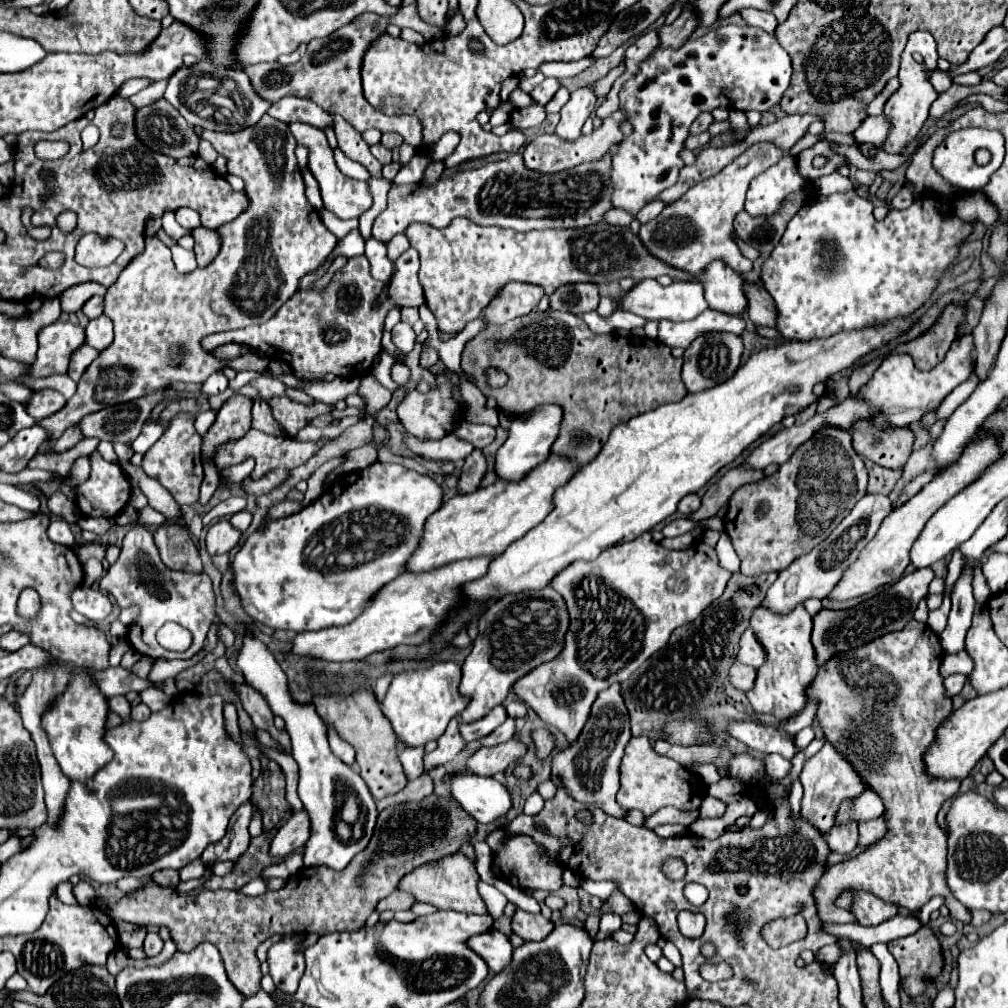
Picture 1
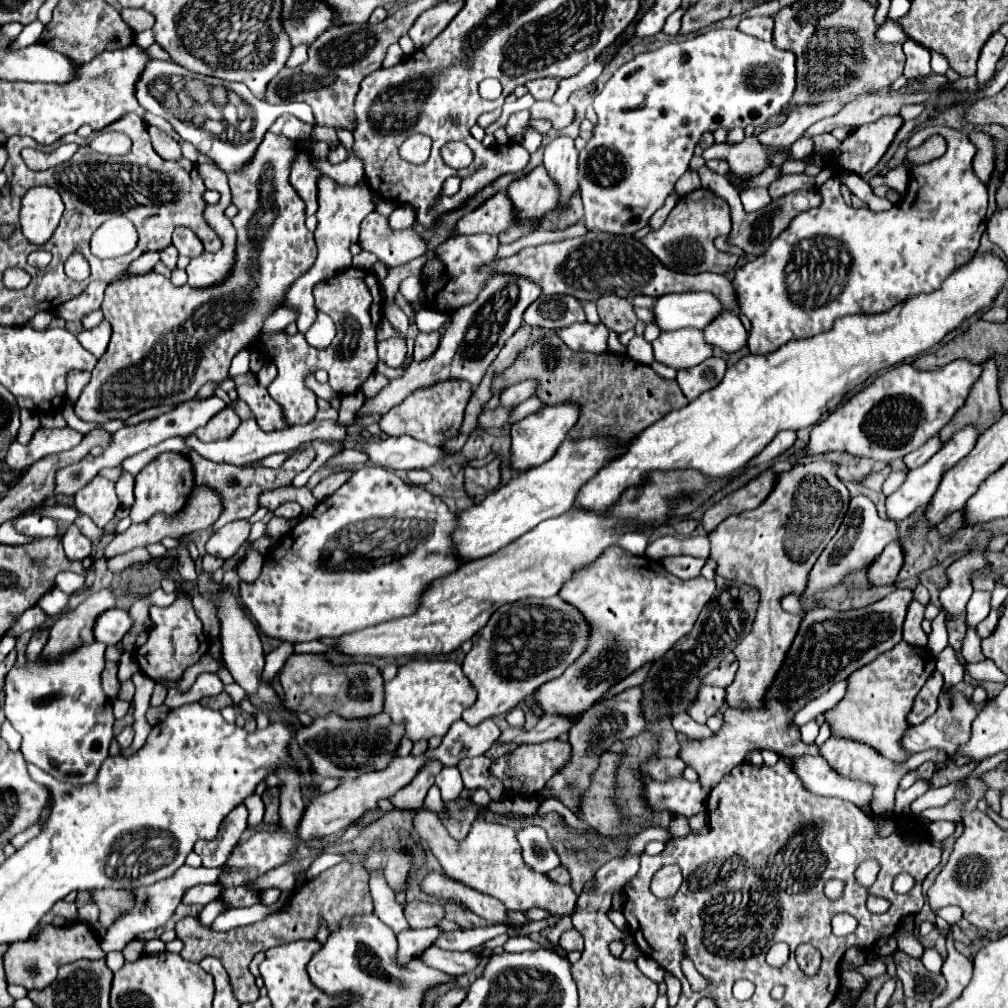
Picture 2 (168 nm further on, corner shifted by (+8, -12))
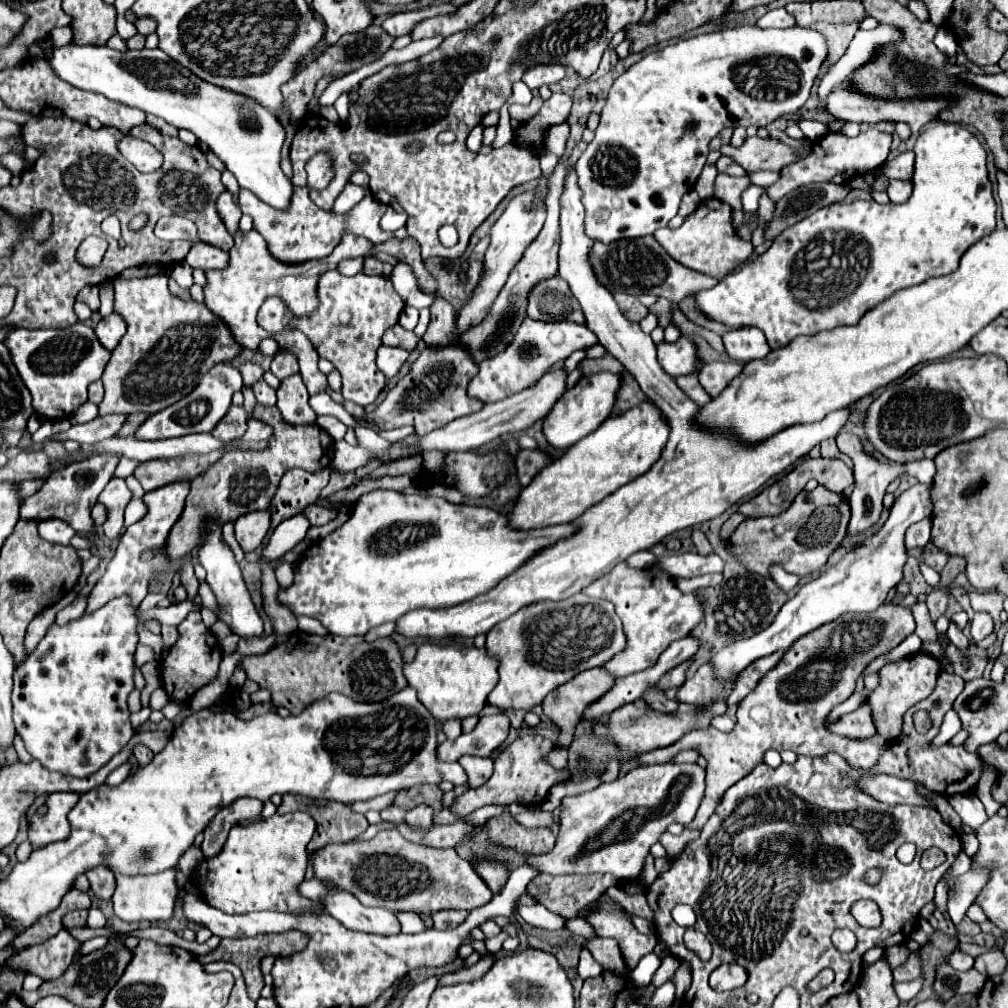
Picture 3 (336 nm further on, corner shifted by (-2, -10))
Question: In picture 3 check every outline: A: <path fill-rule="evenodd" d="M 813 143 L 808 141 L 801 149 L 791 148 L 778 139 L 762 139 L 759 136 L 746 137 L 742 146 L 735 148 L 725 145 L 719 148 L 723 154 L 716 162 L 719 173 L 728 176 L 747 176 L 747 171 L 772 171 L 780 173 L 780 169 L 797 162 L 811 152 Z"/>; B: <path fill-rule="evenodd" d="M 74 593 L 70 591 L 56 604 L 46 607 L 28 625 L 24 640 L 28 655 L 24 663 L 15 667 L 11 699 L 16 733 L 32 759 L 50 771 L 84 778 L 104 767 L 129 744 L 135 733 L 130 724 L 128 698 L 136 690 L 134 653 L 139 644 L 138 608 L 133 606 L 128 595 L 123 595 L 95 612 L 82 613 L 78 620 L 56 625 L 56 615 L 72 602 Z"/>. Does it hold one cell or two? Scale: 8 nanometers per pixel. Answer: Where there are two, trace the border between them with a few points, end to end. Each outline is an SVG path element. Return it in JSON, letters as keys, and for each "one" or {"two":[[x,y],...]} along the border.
{"A":{"two":[[723,155],[732,157],[746,171]]},"B":{"two":[[54,623],[46,629],[28,654]]}}

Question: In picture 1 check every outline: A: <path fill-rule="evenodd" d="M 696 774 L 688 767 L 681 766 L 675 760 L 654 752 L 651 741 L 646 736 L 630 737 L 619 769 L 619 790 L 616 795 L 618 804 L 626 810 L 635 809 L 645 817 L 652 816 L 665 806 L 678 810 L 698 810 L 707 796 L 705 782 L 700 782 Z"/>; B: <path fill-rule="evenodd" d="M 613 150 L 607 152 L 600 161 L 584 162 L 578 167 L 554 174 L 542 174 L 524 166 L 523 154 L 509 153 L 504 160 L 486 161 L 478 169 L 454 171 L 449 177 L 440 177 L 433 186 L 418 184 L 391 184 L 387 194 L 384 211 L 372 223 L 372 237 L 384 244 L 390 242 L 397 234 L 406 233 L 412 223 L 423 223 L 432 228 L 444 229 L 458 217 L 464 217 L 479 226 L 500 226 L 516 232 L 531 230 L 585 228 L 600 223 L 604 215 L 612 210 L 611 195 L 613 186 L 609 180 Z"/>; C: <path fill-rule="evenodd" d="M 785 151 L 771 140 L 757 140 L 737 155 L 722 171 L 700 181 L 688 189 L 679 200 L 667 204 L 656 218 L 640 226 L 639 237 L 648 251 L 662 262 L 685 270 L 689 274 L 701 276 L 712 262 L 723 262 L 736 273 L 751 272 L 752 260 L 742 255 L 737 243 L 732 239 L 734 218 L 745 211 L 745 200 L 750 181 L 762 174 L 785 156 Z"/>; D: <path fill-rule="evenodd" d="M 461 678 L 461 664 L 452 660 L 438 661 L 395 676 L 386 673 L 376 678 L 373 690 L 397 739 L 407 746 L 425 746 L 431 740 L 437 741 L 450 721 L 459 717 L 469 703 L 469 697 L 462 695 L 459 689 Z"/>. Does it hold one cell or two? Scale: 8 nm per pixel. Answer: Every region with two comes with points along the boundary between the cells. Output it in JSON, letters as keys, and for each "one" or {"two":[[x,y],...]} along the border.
{"A":"one","B":"one","C":"one","D":{"two":[[393,676],[387,689],[382,702]]}}

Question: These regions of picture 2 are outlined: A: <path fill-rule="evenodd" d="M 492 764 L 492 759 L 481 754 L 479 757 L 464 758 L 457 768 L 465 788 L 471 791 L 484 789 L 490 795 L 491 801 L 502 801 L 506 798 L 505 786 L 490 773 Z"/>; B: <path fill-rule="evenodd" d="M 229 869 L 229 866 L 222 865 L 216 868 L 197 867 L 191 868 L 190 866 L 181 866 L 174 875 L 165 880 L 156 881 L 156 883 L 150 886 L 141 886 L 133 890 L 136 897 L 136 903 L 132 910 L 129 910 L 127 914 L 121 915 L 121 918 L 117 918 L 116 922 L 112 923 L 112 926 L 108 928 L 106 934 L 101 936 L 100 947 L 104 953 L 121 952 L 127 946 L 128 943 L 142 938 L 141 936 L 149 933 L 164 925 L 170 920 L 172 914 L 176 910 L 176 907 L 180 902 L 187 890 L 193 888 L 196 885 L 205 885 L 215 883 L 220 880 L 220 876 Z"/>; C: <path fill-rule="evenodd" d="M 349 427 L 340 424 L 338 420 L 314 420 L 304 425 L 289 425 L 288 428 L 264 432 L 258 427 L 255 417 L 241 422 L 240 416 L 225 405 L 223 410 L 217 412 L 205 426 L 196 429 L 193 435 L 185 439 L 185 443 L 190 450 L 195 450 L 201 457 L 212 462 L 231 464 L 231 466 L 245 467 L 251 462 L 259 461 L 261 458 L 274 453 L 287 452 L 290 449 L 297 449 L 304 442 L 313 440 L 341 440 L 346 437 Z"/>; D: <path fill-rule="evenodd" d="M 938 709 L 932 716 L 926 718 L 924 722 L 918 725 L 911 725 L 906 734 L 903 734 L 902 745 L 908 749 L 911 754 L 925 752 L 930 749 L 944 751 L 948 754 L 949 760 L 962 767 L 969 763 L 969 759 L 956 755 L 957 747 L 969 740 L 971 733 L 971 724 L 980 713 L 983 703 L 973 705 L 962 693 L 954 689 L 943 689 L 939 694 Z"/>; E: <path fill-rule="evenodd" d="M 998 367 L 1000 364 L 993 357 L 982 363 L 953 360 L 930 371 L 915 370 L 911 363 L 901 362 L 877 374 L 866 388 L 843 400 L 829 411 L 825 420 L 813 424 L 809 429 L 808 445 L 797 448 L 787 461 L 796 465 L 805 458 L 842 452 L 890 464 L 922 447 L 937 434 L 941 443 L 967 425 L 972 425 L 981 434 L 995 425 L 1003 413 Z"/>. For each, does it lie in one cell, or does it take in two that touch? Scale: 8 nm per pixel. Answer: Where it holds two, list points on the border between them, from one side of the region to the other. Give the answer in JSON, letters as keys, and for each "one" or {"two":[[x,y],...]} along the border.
{"A":"one","B":"one","C":{"two":[[241,422],[227,438],[217,441],[202,441],[194,433]]},"D":"one","E":{"two":[[980,363],[982,371],[970,387],[966,399],[939,430],[939,433]]}}

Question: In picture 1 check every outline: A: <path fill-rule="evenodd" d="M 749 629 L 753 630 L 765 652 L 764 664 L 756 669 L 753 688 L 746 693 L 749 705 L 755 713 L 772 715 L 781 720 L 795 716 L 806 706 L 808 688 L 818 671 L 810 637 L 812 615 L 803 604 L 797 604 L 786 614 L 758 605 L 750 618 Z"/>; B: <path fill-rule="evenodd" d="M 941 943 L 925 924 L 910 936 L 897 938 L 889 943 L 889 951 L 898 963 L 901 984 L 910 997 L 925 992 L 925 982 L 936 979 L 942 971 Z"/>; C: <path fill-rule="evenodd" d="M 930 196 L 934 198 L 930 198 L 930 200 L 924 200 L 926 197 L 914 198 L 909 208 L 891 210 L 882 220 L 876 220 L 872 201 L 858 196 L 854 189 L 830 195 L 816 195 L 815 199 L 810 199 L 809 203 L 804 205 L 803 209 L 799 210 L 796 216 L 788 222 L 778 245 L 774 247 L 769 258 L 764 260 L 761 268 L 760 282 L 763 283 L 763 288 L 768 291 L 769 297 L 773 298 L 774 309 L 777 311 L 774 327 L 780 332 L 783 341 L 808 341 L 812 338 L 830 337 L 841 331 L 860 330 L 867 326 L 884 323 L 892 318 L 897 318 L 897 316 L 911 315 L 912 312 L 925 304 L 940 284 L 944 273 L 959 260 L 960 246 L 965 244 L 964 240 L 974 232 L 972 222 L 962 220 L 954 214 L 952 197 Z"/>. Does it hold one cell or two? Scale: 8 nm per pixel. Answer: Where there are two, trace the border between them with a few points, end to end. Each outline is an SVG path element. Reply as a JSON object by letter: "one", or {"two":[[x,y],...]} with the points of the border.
{"A":"one","B":"one","C":"one"}

